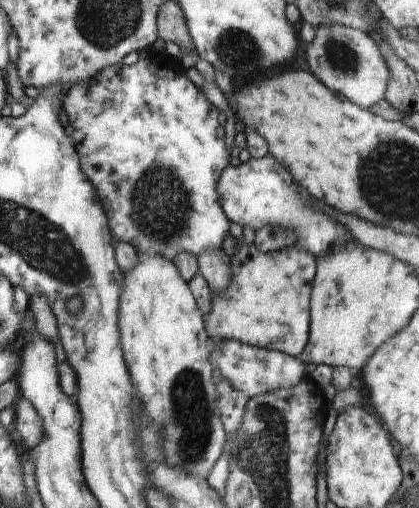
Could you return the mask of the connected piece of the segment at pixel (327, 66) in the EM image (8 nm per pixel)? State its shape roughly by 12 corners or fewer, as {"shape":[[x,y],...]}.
{"shape":[[329,23],[304,47],[310,73],[362,109],[391,69],[366,32]]}

